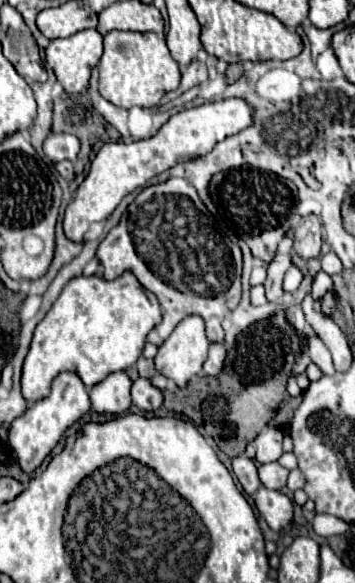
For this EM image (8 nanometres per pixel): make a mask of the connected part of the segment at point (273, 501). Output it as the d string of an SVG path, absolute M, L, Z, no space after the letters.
M259 487L255 493L255 505L273 531L281 531L293 519L293 501L281 491Z

